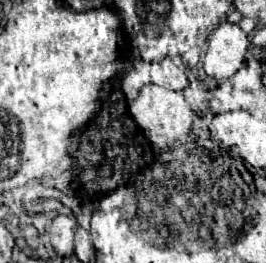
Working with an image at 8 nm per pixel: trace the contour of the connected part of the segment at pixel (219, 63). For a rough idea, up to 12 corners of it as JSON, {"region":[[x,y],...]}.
{"region":[[221,22],[209,36],[203,70],[225,80],[249,48],[237,24]]}

